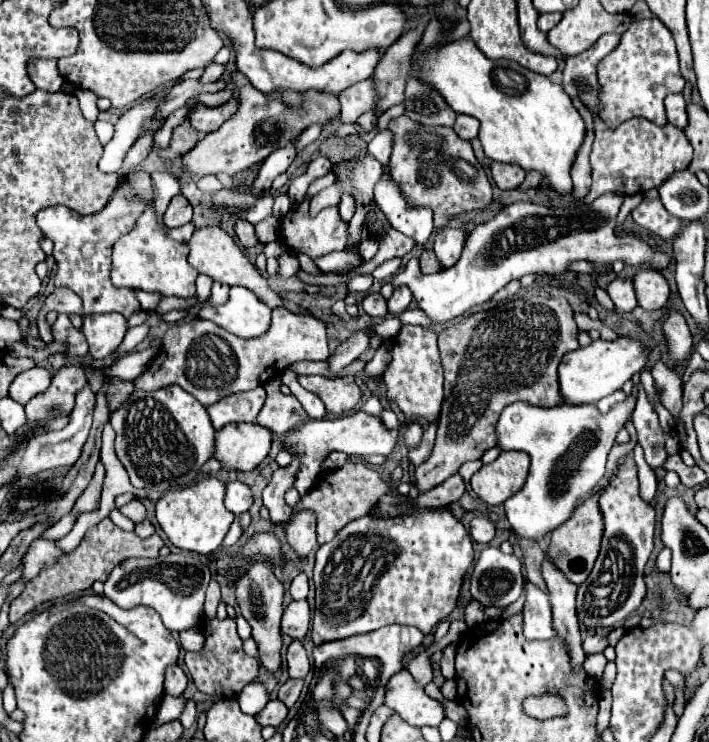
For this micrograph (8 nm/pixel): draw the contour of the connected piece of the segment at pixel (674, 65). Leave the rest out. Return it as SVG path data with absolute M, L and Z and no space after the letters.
M658 19L632 21L622 33L620 45L598 63L598 115L606 127L616 129L632 117L650 119L656 125L666 125L664 97L682 93L686 81L678 69L678 55L670 31Z

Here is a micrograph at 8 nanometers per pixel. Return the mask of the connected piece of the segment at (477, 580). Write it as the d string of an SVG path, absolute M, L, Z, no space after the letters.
M486 547L478 561L474 563L472 577L470 577L470 593L478 599L484 607L494 605L504 609L512 601L516 601L522 593L522 563L516 555L504 555L498 547Z

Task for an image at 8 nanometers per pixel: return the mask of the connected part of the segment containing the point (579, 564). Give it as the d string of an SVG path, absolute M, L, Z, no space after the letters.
M592 495L588 501L584 501L582 505L578 505L572 513L572 517L568 521L562 523L562 527L558 527L556 531L552 531L550 537L550 547L546 551L546 555L552 559L552 563L556 567L560 567L560 571L576 585L580 585L592 571L594 561L598 557L600 551L600 541L602 541L602 513L598 509L598 495Z

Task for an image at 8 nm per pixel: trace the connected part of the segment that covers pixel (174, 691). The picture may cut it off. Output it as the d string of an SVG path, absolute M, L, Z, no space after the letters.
M170 665L168 671L166 671L166 681L164 681L164 689L166 689L166 695L174 695L174 697L180 697L186 689L186 675L184 671L178 667L178 665Z

